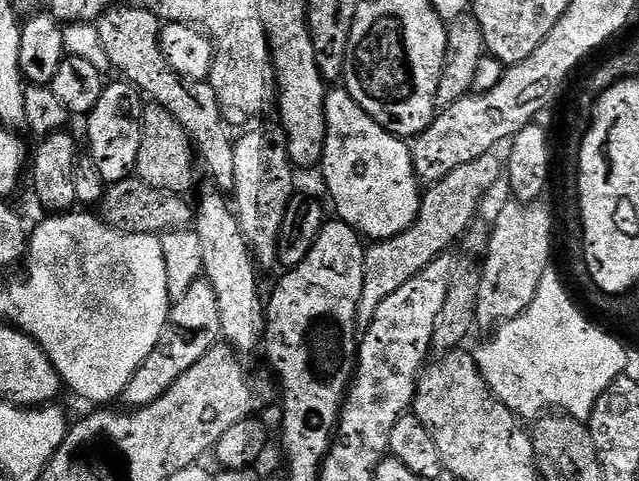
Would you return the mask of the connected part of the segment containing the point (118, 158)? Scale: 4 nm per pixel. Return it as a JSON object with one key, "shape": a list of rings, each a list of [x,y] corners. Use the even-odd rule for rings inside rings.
{"shape":[[[124,81],[110,82],[99,97],[99,105],[87,117],[85,135],[89,138],[87,158],[99,169],[105,184],[130,178],[137,170],[141,144],[141,112],[143,99],[136,87]]]}

